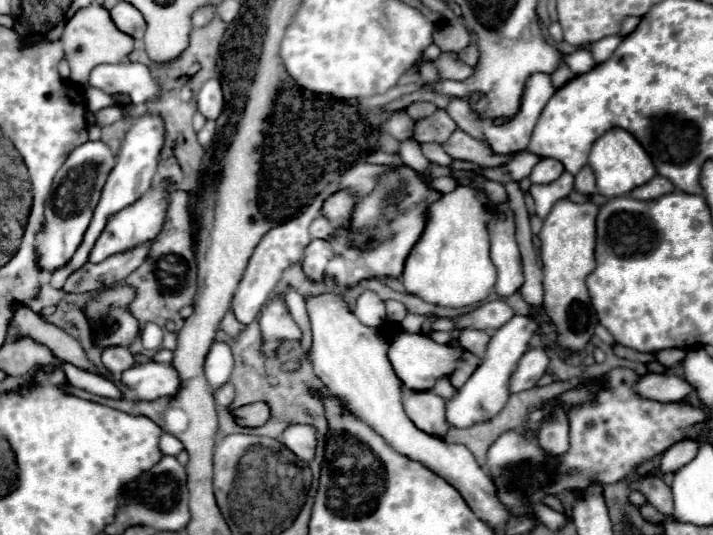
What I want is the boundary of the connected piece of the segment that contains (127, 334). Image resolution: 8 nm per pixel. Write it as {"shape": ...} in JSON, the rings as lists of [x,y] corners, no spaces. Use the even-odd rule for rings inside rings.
{"shape":[[[112,283],[112,285],[100,287],[100,295],[90,299],[84,305],[84,315],[88,317],[88,323],[90,323],[90,329],[92,329],[92,343],[100,351],[104,351],[108,347],[116,347],[116,345],[128,347],[130,343],[134,343],[138,339],[140,325],[138,325],[138,319],[128,309],[134,299],[136,299],[134,287],[124,285],[124,283]]]}

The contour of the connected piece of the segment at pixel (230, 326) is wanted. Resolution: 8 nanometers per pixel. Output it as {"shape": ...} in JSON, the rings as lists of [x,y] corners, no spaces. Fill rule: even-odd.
{"shape":[[[228,309],[228,313],[226,313],[224,319],[220,321],[220,329],[224,329],[228,335],[238,335],[238,333],[244,329],[244,325],[234,317],[232,309]]]}

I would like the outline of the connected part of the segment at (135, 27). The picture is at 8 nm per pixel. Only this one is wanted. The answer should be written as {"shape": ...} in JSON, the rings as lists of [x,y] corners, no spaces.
{"shape":[[[118,3],[114,9],[110,9],[110,15],[114,17],[114,23],[118,25],[118,29],[122,29],[124,33],[130,33],[130,37],[134,37],[136,41],[142,41],[146,33],[146,21],[134,5]]]}

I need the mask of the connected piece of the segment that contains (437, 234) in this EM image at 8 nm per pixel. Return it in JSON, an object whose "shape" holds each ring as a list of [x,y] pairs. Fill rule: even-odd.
{"shape":[[[474,177],[474,187],[458,185],[452,193],[442,195],[442,199],[428,207],[428,225],[422,239],[406,259],[402,273],[404,289],[410,295],[416,295],[430,305],[462,309],[484,301],[494,289],[496,269],[490,261],[486,229],[494,203],[486,197],[482,185],[484,177]]]}

